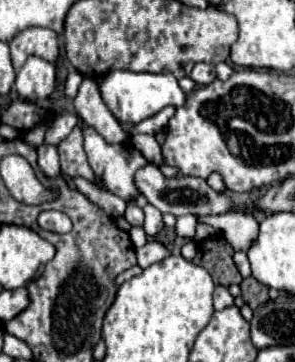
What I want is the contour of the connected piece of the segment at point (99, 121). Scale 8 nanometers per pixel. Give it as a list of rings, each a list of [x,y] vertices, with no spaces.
[[[89,77],[83,79],[77,97],[73,99],[73,107],[89,127],[93,127],[99,135],[103,135],[107,143],[129,141],[129,135],[123,131],[119,121],[111,115],[111,111],[107,111],[107,105],[99,95],[99,87],[95,79]]]

